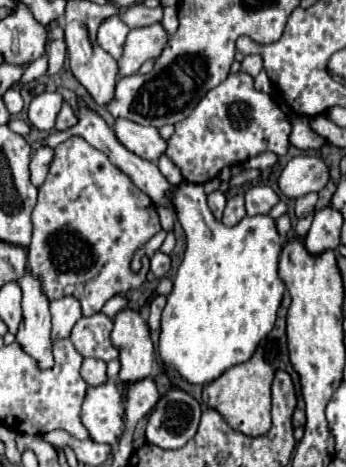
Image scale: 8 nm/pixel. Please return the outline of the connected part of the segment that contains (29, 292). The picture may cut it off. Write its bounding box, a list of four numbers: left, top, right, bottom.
[16,271,54,369]

